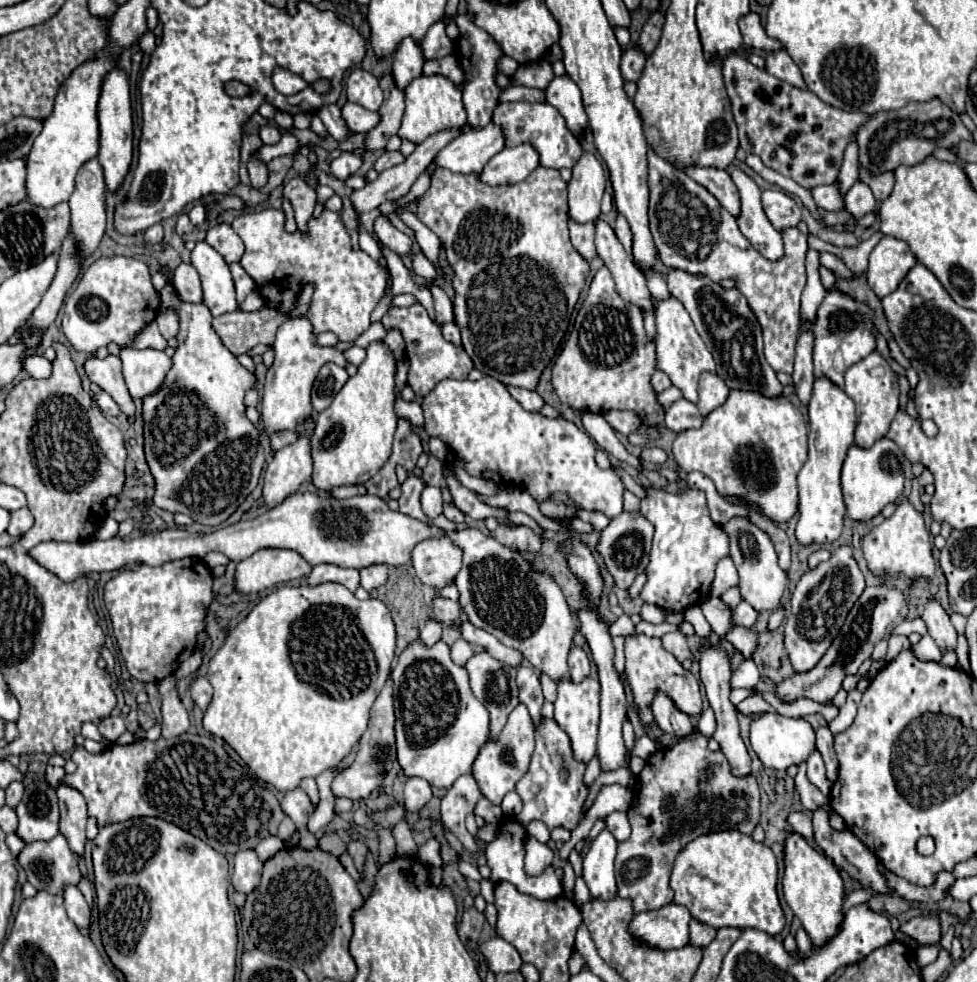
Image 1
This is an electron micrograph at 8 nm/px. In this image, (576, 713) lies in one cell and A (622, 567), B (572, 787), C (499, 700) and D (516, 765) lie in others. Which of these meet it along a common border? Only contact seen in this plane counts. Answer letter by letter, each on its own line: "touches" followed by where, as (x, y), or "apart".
A: apart
B: touches (569, 740)
C: apart
D: apart

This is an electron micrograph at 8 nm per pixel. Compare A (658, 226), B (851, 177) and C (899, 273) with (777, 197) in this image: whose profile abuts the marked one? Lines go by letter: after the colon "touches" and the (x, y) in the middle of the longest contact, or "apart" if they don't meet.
A: touches (788, 228)
B: apart
C: apart

